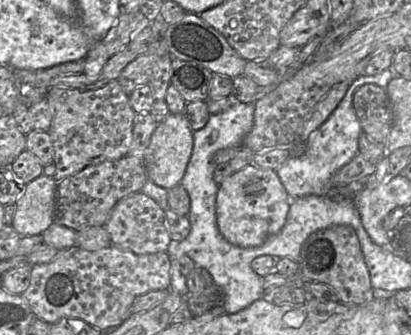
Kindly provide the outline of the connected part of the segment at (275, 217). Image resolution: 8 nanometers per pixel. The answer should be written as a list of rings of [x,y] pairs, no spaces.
[[[249,164],[232,173],[219,185],[216,197],[218,230],[232,245],[242,248],[258,247],[282,229],[290,202],[276,171]]]

